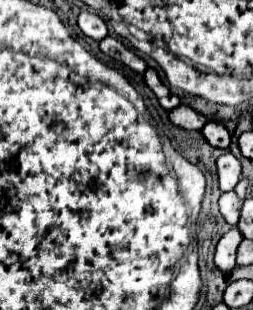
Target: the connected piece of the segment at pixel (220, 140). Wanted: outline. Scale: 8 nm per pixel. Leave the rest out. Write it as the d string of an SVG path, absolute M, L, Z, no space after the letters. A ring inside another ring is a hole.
M209 121L203 129L201 129L203 137L209 141L209 145L213 147L219 147L219 149L227 149L229 143L231 143L231 137L229 137L229 131L221 125L221 123L215 123L215 121Z

